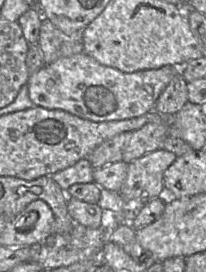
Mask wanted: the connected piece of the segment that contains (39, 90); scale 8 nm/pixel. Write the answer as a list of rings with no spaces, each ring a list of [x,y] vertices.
[[[85,52],[45,65],[27,82],[30,100],[38,107],[66,111],[92,122],[122,121],[154,111],[155,103],[170,83],[178,67],[123,73],[103,66]]]

